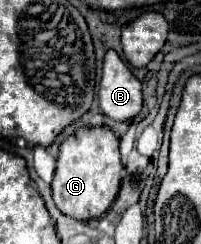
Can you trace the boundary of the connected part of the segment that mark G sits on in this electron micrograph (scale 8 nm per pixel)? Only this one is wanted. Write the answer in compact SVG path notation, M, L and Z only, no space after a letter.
M106 126L80 128L60 146L52 182L54 204L62 214L70 218L82 222L96 220L104 216L112 206L112 202L116 200L120 190L120 174L122 174L122 162L120 162L116 134Z

